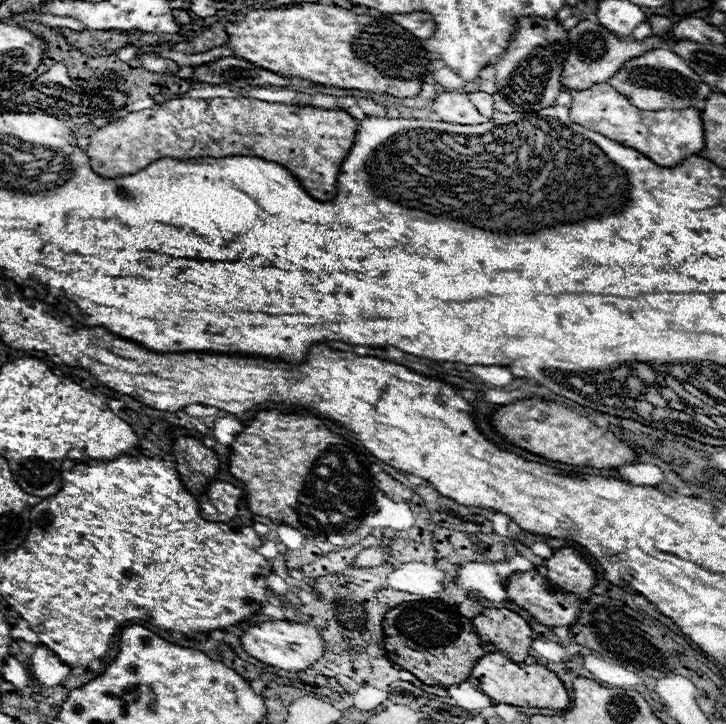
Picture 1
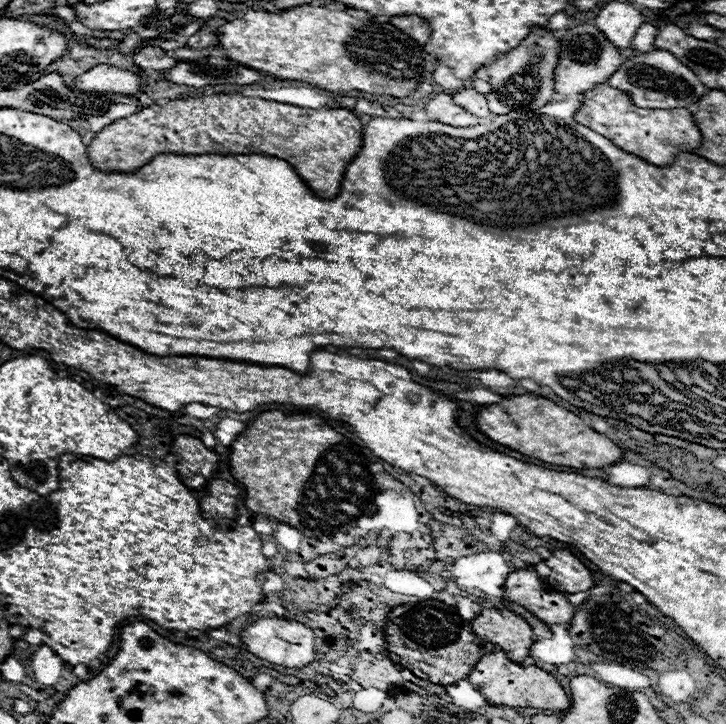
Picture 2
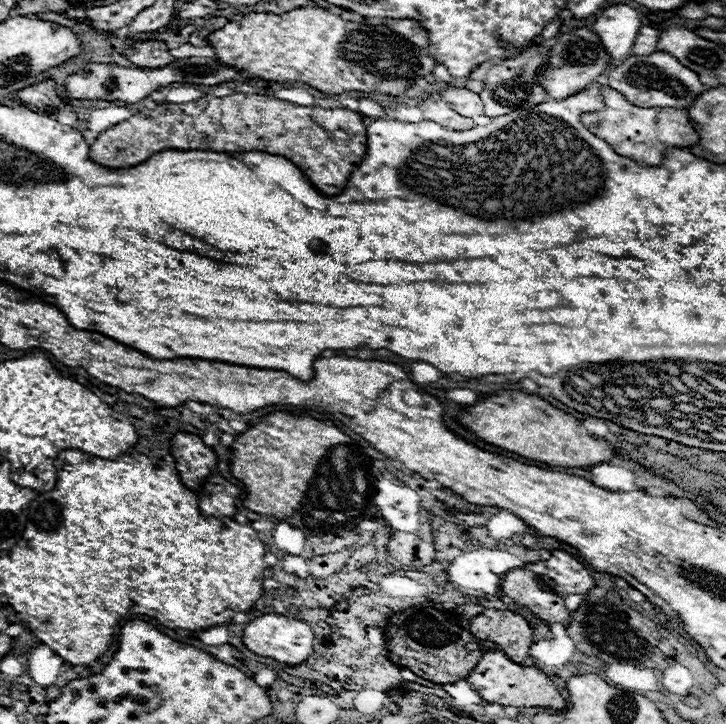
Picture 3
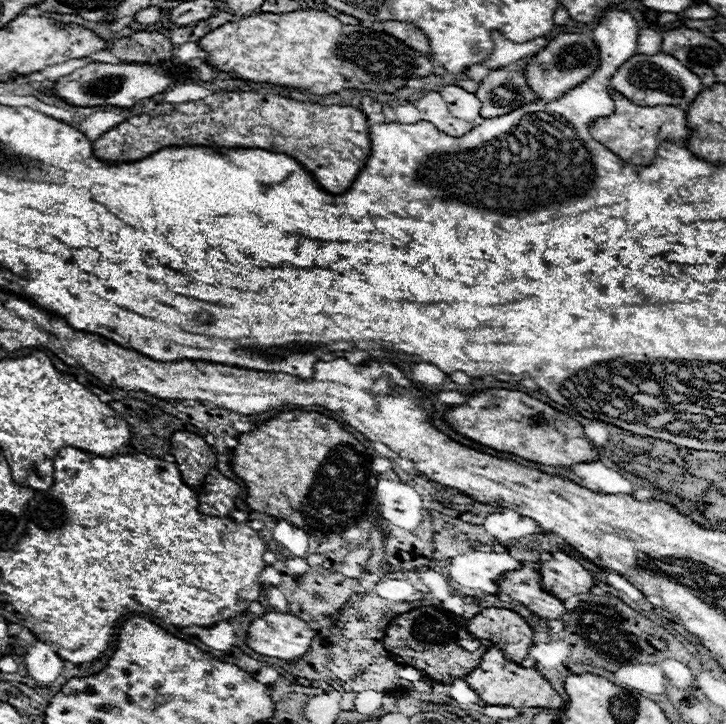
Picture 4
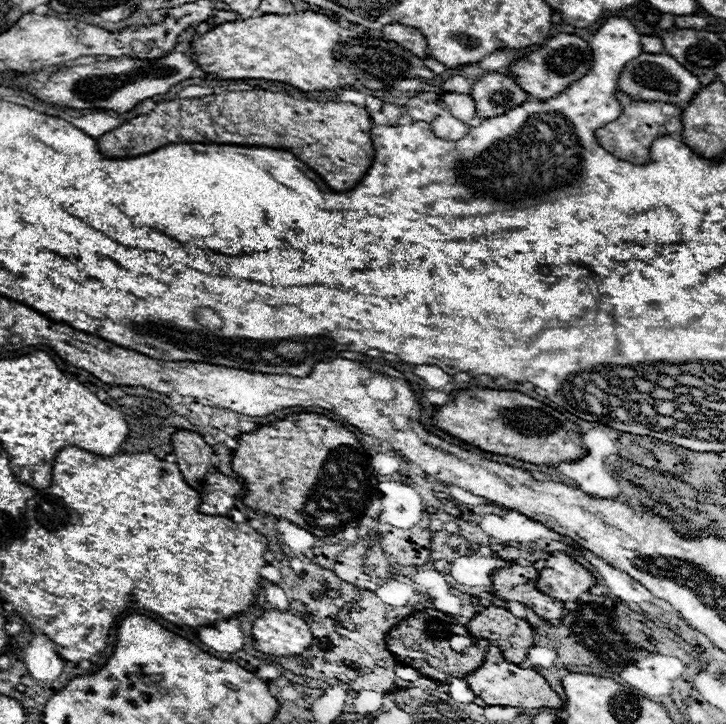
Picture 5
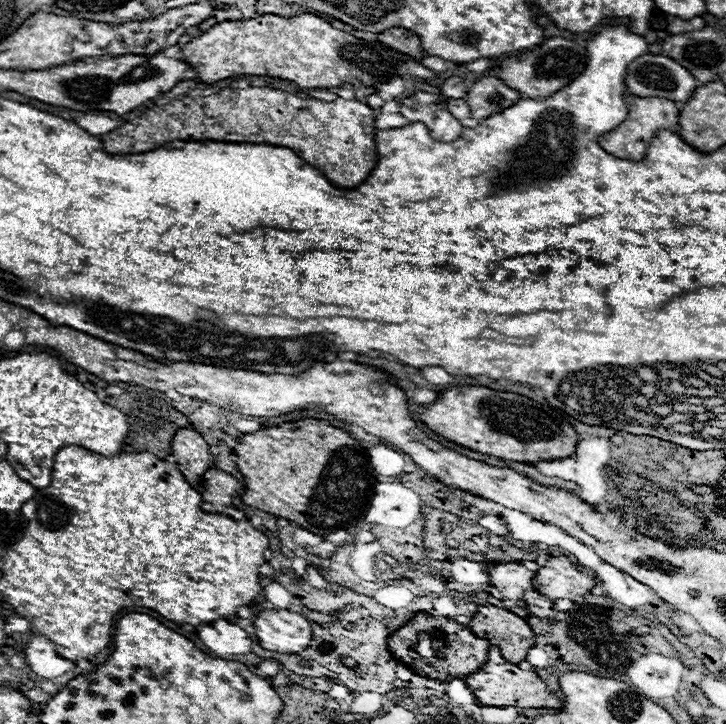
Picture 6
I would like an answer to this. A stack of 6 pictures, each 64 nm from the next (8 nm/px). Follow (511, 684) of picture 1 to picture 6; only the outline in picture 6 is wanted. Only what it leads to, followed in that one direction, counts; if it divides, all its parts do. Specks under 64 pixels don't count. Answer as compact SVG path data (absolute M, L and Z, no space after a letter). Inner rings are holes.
M496 646L488 652L488 662L476 672L464 676L464 682L474 692L476 700L482 706L516 706L516 708L562 708L562 702L550 694L542 678L534 670L522 670L516 664L510 664L502 658Z

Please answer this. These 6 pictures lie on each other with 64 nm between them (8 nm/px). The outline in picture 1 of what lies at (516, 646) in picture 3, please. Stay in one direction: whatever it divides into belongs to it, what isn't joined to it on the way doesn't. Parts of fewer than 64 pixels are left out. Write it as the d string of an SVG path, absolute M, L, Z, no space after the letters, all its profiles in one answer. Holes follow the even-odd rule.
M486 608L482 614L472 618L474 632L494 644L512 662L524 662L532 646L532 628L528 622L512 610Z

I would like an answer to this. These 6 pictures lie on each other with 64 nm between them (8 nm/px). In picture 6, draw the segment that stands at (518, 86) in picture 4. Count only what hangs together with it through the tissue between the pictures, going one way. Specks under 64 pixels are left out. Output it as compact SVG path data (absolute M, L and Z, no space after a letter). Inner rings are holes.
M488 76L488 78L480 78L466 94L466 102L470 106L470 116L474 120L480 118L488 118L508 106L512 106L516 100L520 100L522 96L508 88L502 80Z

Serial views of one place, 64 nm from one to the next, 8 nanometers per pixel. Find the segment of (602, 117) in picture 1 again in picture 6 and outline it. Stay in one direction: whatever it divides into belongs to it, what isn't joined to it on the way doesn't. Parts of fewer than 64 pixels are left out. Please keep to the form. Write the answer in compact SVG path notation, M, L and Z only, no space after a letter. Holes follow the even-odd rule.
M626 94L628 104L628 120L620 124L620 128L600 136L600 146L610 152L616 158L628 158L628 160L640 160L646 154L646 148L650 144L650 138L656 134L656 130L678 130L678 108L676 102L666 98L638 98L632 94Z

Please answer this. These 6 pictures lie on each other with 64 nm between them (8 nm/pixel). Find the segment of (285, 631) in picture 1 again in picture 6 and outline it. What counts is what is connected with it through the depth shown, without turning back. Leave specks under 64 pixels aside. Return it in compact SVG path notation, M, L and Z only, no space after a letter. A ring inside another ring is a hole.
M264 610L254 620L256 636L262 648L282 654L296 654L310 646L310 622L290 610Z

